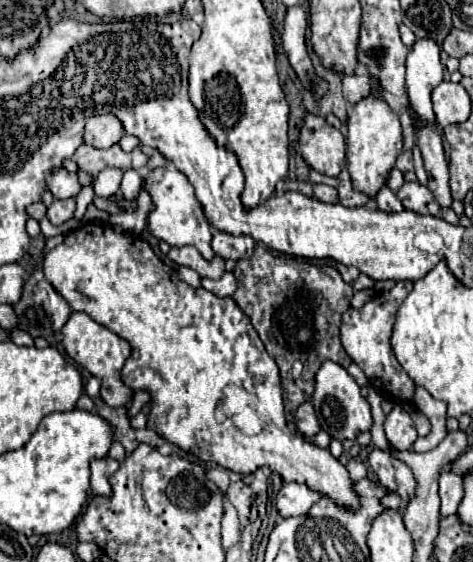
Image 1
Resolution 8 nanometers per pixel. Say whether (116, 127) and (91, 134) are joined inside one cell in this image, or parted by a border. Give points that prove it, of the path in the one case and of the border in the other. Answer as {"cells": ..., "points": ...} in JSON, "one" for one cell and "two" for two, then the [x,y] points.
{"cells":"one","points":[[103,136]]}

